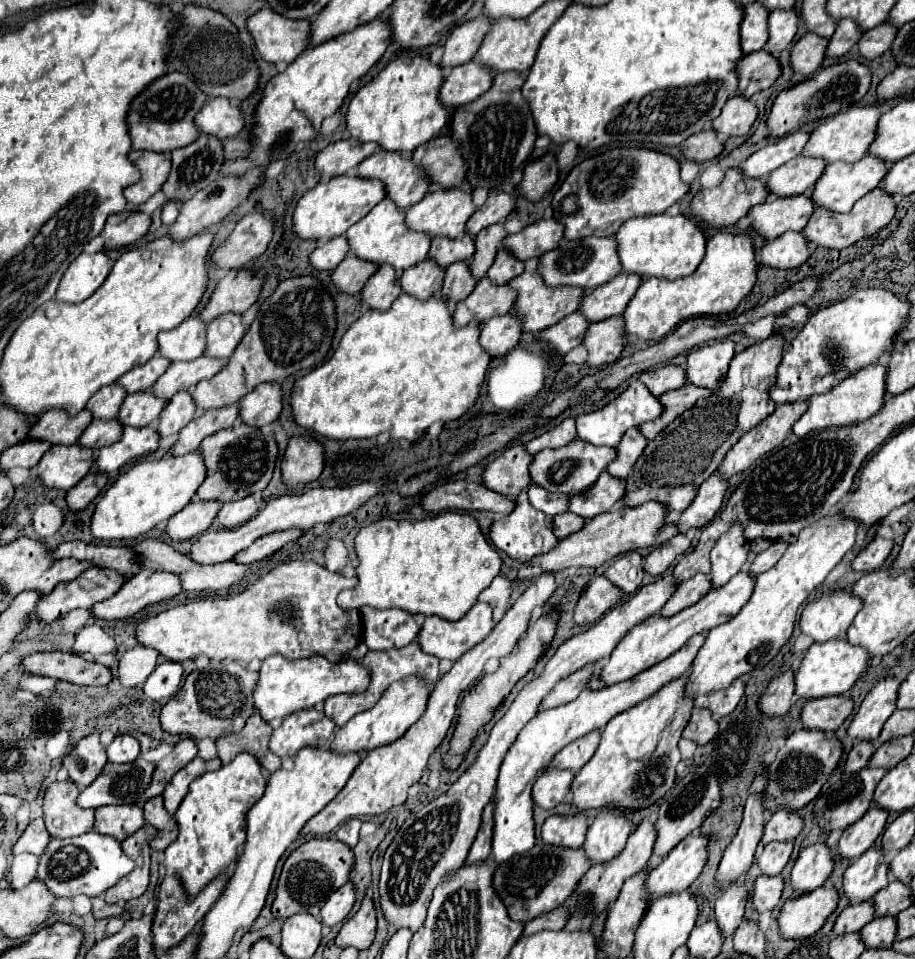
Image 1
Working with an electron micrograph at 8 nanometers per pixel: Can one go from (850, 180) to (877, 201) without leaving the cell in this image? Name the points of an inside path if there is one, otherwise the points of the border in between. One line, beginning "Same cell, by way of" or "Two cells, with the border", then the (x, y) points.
Two cells, with the border (815, 206), (825, 207), (838, 213), (850, 212), (858, 199), (861, 199), (872, 189), (880, 187)

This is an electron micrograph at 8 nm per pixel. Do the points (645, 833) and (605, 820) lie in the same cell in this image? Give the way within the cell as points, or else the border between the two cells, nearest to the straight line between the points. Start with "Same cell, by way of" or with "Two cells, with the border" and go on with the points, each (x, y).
Two cells, with the border (593, 864), (611, 862), (612, 859), (615, 859), (620, 854), (620, 851), (624, 850), (628, 837), (631, 835), (632, 832)

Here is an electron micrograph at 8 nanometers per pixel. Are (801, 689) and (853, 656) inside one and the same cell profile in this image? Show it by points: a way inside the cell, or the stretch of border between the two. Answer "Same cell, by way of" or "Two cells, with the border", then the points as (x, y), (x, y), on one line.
Same cell, by way of (823, 675)

